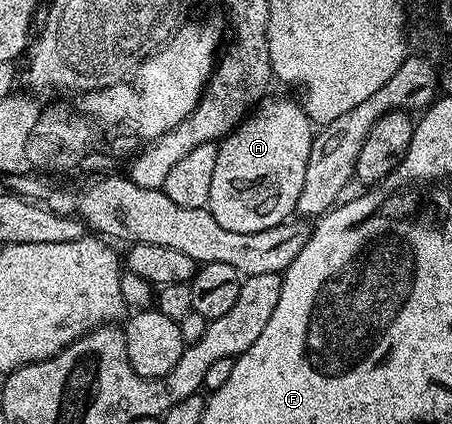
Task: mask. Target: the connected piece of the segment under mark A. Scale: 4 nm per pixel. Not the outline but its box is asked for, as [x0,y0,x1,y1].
[206,99,314,232]

